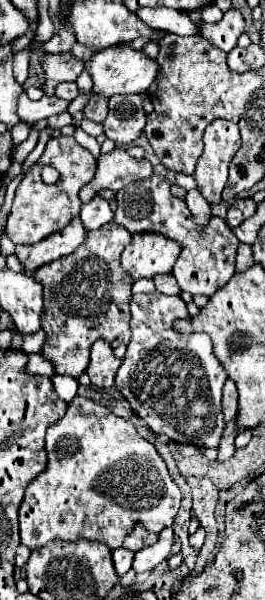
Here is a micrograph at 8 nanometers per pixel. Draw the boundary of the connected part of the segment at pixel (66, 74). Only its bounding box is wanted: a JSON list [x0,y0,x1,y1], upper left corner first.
[42,53,84,95]

